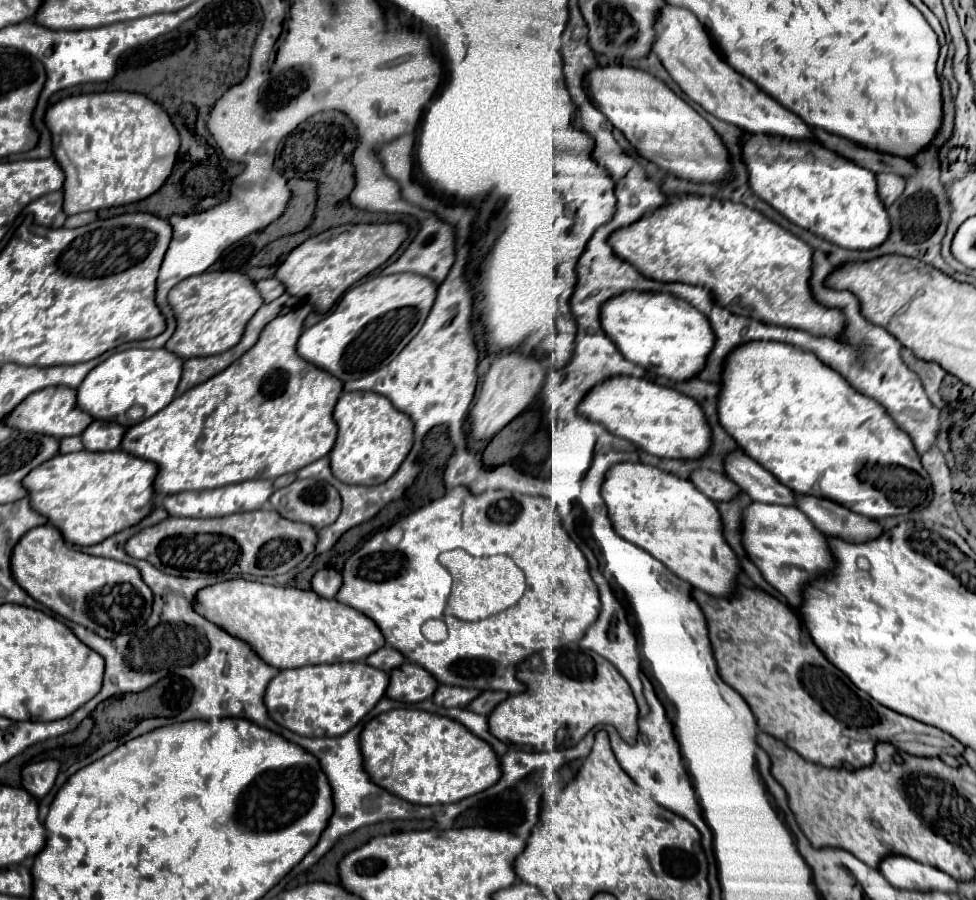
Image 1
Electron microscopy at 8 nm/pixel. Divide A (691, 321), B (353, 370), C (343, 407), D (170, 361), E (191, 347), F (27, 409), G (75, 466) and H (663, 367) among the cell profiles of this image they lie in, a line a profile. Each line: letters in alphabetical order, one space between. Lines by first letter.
A H
B
C
D
E
F
G

